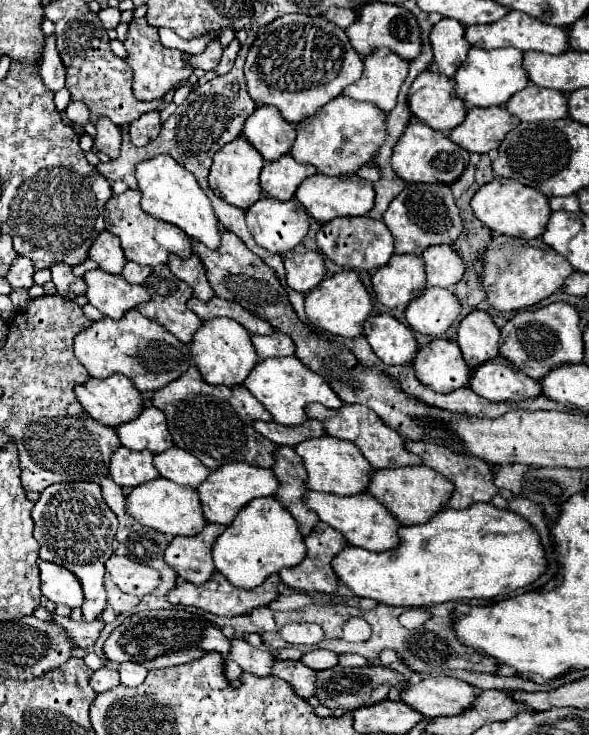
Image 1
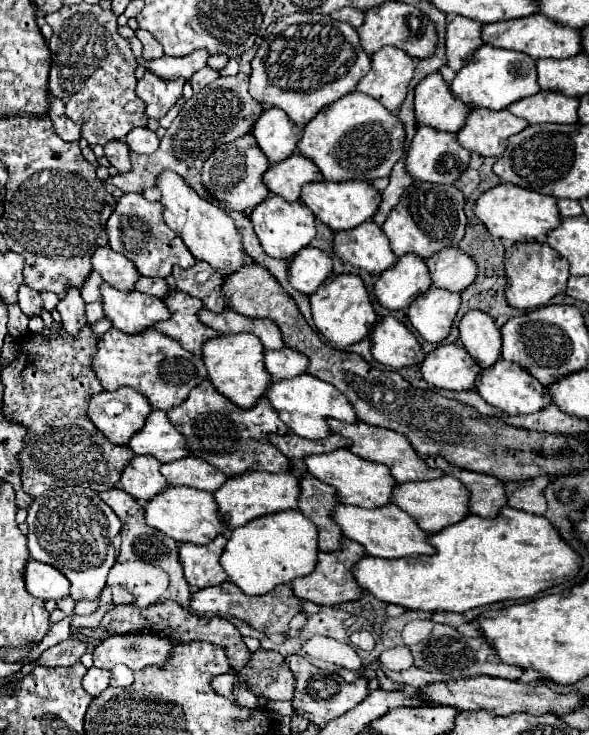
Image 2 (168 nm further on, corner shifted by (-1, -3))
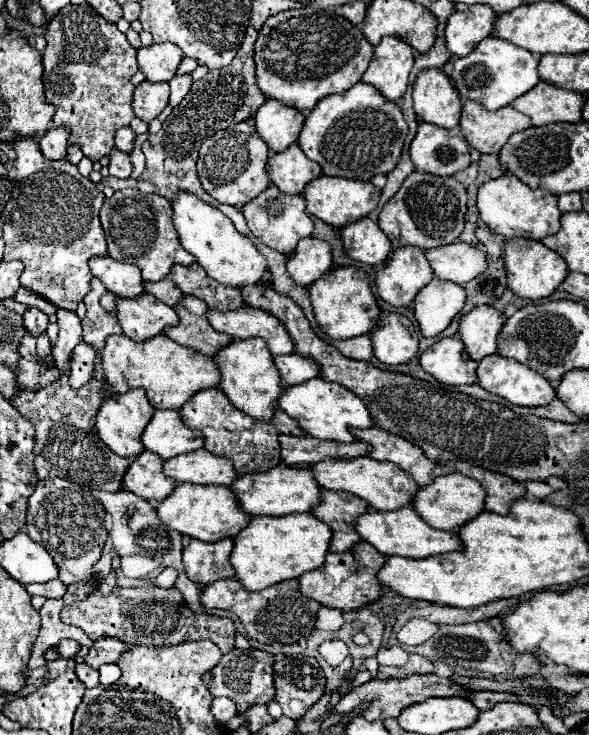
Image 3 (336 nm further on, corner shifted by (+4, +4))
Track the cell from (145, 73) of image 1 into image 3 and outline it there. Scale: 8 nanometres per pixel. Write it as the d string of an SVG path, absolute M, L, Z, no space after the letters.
M143 80L133 94L133 110L135 116L151 122L161 114L161 110L169 102L169 82L147 82Z

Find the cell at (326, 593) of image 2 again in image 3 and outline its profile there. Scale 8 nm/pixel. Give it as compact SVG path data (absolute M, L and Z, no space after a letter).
M365 540L357 542L353 546L353 552L359 554L359 564L357 568L339 584L339 586L333 586L331 582L331 576L325 572L325 566L317 568L317 570L311 570L307 574L303 574L299 578L299 592L303 592L303 596L311 598L311 600L317 600L321 602L323 606L331 606L331 608L337 608L337 610L349 610L349 608L361 608L363 604L369 604L369 602L375 602L379 596L381 596L381 584L377 580L377 572L381 570L381 566L385 564L385 558Z

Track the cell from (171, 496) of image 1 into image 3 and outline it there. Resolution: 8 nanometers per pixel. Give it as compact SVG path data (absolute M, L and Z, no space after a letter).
M179 484L169 496L167 500L163 498L157 504L157 516L163 524L167 524L169 528L177 530L183 536L189 538L197 538L203 542L213 542L219 540L223 536L233 538L241 528L245 528L245 524L249 524L251 516L247 516L233 492L229 490L229 486L201 486L201 484Z

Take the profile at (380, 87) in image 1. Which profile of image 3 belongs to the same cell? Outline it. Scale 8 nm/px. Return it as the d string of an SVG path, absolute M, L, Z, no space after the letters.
M385 36L373 48L373 60L363 74L363 82L375 86L387 100L399 100L407 88L407 78L413 68L413 48L403 40Z

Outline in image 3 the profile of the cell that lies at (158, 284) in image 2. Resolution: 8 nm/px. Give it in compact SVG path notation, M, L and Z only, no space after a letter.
M169 278L159 280L159 282L145 282L143 288L145 288L145 292L153 294L157 300L165 302L167 306L175 306L177 300L181 300L181 296L183 296L183 294L179 292L179 288L177 288Z

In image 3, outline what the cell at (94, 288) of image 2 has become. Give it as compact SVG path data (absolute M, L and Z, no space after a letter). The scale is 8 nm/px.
M93 278L91 290L83 300L87 306L87 314L83 318L83 340L93 344L95 350L103 348L107 336L121 332L121 328L115 320L115 312L105 312L99 306L99 300L103 294L107 294L107 288L97 278Z

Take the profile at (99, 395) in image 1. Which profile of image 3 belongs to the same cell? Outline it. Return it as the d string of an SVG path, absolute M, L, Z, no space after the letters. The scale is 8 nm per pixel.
M133 388L131 392L125 392L125 394L111 394L103 400L103 404L99 406L99 410L95 414L95 430L97 430L99 438L103 440L103 444L107 444L107 448L111 448L115 454L137 456L143 450L139 436L141 436L143 428L147 426L147 422L151 420L153 412L155 412L155 408L147 402L143 388Z

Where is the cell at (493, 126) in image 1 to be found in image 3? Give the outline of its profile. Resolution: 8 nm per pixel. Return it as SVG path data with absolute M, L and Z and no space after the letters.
M467 100L463 104L459 124L467 144L481 154L497 154L513 132L525 130L529 126L529 116L517 112L513 106L489 112L475 100Z

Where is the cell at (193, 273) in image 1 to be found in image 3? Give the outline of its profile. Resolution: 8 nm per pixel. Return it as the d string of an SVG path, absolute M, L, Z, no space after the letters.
M193 262L191 266L175 264L169 272L169 278L179 286L183 294L193 294L201 298L209 308L235 310L243 306L239 288L225 286L213 280L211 276L207 276L207 272L197 262Z

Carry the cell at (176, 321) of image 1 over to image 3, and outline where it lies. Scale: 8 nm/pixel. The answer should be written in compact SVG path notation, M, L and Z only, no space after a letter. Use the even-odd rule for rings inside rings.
M183 296L179 304L175 306L175 312L179 316L179 324L165 328L165 334L175 340L181 346L193 348L195 352L213 356L217 348L229 344L233 336L225 336L223 332L217 332L207 322L207 304L195 296ZM205 316L205 318L203 318Z

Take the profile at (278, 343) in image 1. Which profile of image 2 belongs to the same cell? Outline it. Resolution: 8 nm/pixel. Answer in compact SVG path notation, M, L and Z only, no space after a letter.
M284 347L280 351L266 351L266 369L276 379L292 379L296 375L304 375L308 369L308 357L300 351Z

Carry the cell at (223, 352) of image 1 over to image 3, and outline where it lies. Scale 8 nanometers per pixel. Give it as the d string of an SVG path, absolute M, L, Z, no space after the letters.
M245 338L245 340L233 340L231 344L223 346L217 350L213 356L219 372L221 372L221 382L219 388L227 394L231 404L235 408L247 412L249 416L259 416L265 418L271 416L271 412L277 406L277 398L283 392L283 384L279 378L279 372L273 364L273 356L265 344L263 338Z

